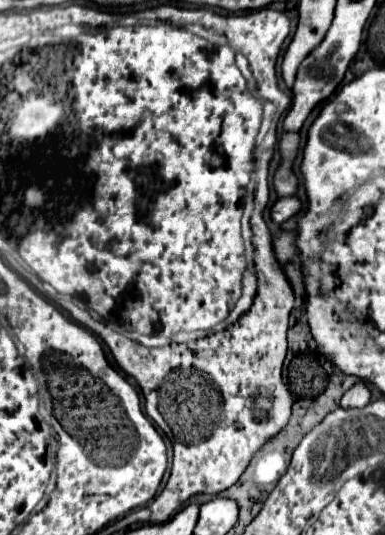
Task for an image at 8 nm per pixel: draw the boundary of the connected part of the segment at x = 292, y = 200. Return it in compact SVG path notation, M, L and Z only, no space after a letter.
M281 197L273 209L271 209L271 219L275 223L285 223L287 219L291 219L293 215L297 215L301 211L301 201L299 197Z

